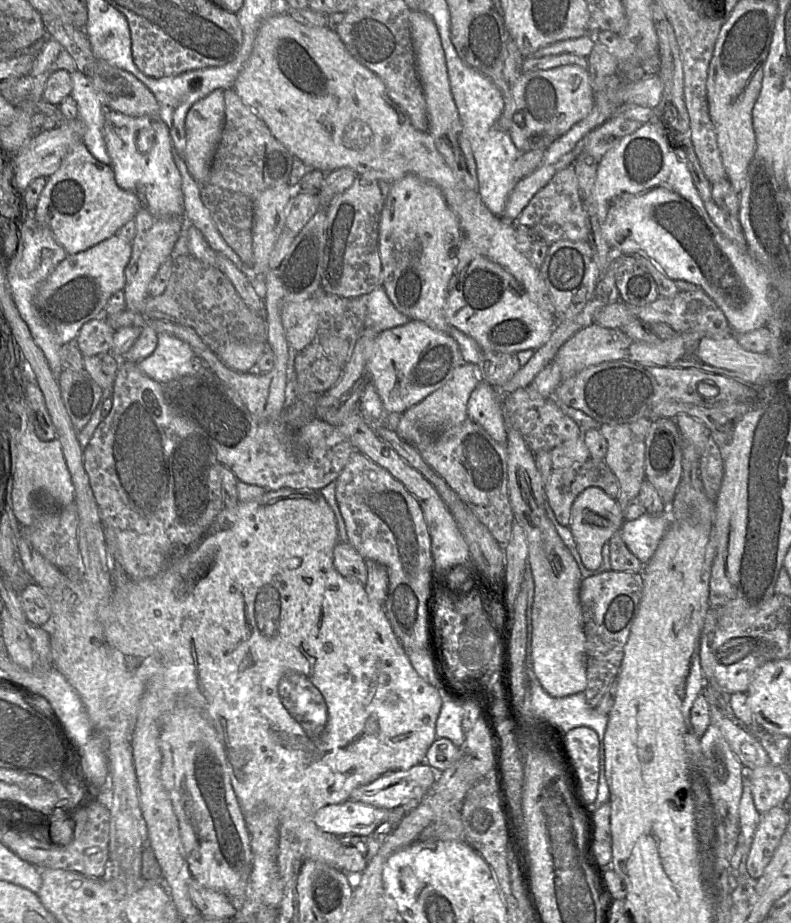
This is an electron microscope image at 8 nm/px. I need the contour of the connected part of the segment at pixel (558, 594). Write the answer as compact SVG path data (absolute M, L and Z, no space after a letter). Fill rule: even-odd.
M505 411L504 420L507 435L509 499L514 520L522 526L526 535L528 563L532 570L535 587L532 606L532 668L543 689L552 697L561 698L583 693L587 686L586 638L579 598L580 584L583 578L576 561L544 509L544 484L535 466L534 453L528 448L521 433L508 422Z

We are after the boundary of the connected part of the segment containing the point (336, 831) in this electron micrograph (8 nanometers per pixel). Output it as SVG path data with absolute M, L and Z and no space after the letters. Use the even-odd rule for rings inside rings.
M347 800L320 808L313 821L323 832L336 836L369 837L389 819L389 813L384 808Z

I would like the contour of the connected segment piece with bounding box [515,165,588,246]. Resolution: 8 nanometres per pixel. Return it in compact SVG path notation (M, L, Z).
M573 165L557 172L532 197L515 223L537 232L549 246L559 240L587 241L587 216Z

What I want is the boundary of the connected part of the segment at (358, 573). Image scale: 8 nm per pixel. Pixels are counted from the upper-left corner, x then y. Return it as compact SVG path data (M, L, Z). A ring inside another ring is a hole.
M339 542L334 547L333 564L346 579L365 585L368 574L365 559L351 544Z

